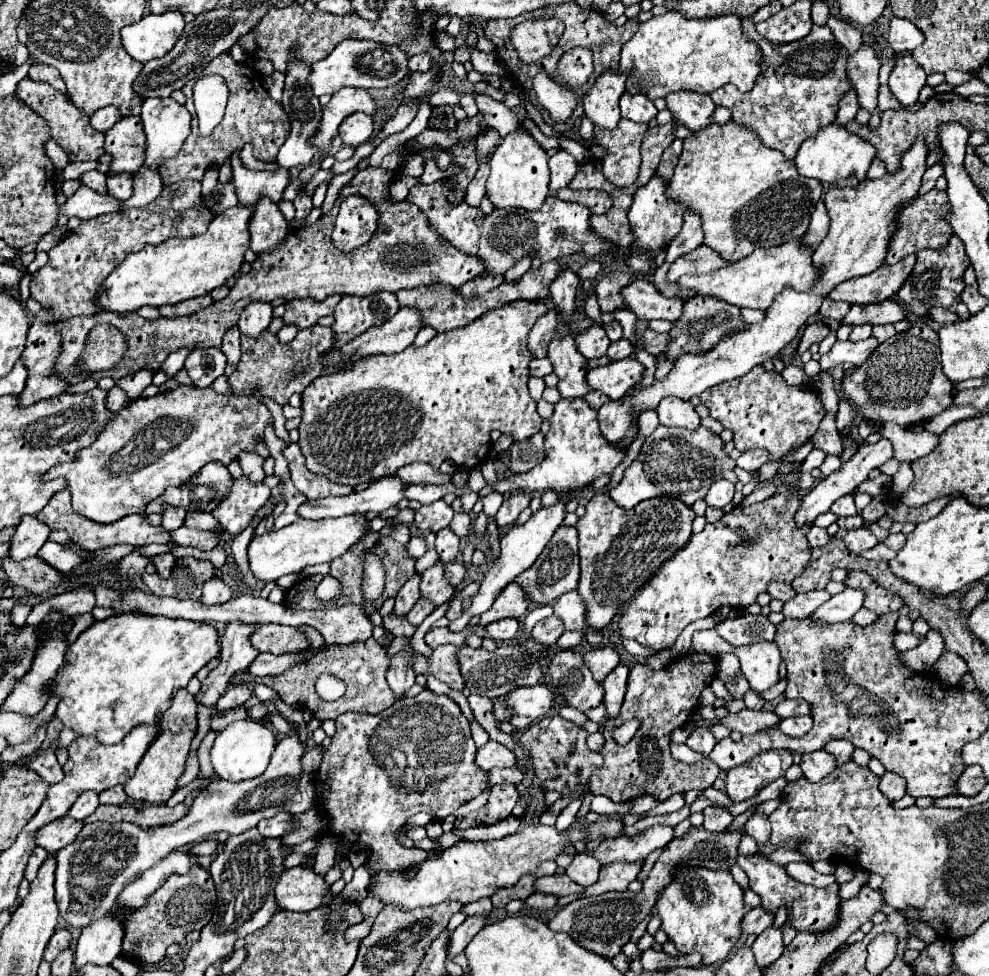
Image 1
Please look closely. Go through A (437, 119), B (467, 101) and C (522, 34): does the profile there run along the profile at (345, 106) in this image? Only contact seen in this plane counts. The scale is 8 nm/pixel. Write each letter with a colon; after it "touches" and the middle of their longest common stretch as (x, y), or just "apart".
A: apart
B: apart
C: apart

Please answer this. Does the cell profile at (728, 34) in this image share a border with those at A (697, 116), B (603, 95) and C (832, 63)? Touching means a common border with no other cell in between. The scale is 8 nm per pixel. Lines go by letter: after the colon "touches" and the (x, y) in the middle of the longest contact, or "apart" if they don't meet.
A: touches (687, 90)
B: touches (626, 78)
C: touches (761, 64)

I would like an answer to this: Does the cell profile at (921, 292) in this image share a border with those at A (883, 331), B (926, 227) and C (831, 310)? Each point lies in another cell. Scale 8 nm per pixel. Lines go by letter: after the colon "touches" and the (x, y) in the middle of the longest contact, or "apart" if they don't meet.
A: apart
B: touches (937, 249)
C: apart

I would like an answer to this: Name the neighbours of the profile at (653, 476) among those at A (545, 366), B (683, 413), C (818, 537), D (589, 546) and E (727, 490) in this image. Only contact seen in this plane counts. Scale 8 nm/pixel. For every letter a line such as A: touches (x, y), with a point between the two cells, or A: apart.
A: apart
B: touches (679, 426)
C: apart
D: touches (647, 499)
E: touches (715, 481)

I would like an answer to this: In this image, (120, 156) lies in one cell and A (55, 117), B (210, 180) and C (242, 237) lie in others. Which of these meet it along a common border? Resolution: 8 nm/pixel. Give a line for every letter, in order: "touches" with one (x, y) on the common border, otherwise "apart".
A: touches (104, 142)
B: apart
C: apart

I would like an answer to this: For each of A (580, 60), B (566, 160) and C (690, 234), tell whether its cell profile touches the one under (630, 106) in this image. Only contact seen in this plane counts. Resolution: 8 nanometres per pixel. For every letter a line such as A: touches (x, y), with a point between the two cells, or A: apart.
A: apart
B: apart
C: apart

